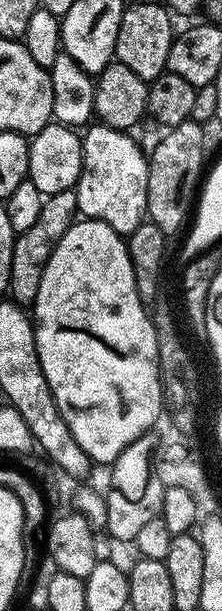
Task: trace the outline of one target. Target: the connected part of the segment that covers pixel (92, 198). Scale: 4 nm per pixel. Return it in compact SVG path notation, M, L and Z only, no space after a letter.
M92 123L83 130L84 162L76 184L76 208L85 218L101 221L115 233L127 235L145 224L148 212L148 157L136 146L136 141L125 130L103 123Z

